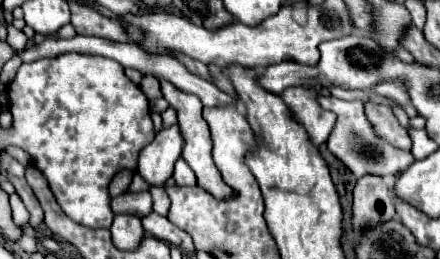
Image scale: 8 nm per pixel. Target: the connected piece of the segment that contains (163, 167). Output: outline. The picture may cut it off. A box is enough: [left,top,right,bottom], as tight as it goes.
[136,125,182,187]

